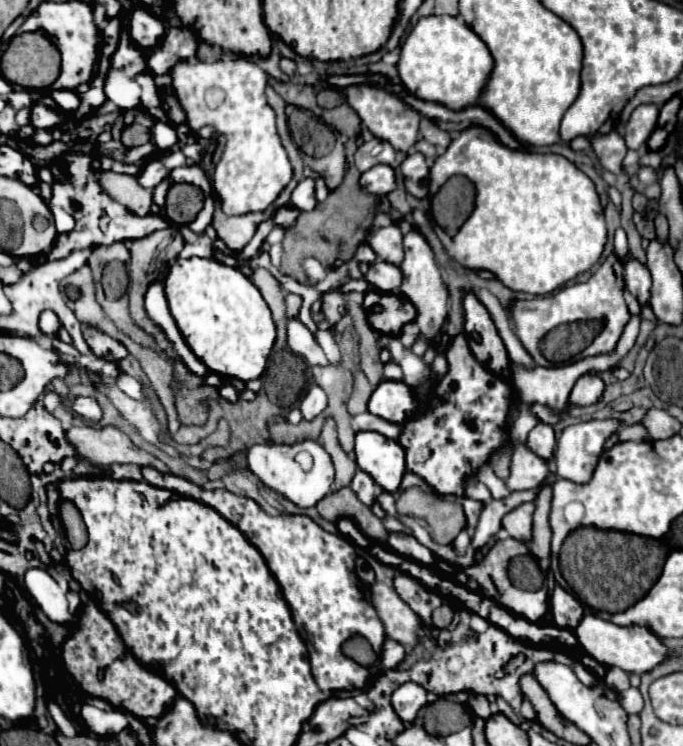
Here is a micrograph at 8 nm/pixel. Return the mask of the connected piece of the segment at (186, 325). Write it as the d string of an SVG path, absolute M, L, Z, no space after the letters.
M175 259L163 283L169 311L197 359L213 373L249 381L265 372L275 325L259 289L239 269L213 259Z

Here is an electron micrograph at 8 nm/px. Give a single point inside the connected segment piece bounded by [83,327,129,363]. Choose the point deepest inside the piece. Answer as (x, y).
(103, 346)

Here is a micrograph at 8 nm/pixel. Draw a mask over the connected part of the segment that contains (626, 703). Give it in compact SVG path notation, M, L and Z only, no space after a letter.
M629 687L629 689L621 691L619 693L619 701L621 701L621 707L629 715L639 715L641 709L643 709L643 697L641 697L641 693L635 687Z

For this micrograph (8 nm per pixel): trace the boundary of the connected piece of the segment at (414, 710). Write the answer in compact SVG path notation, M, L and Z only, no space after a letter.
M403 683L393 691L391 703L395 713L405 723L411 723L417 717L419 709L427 705L427 691L417 683Z

